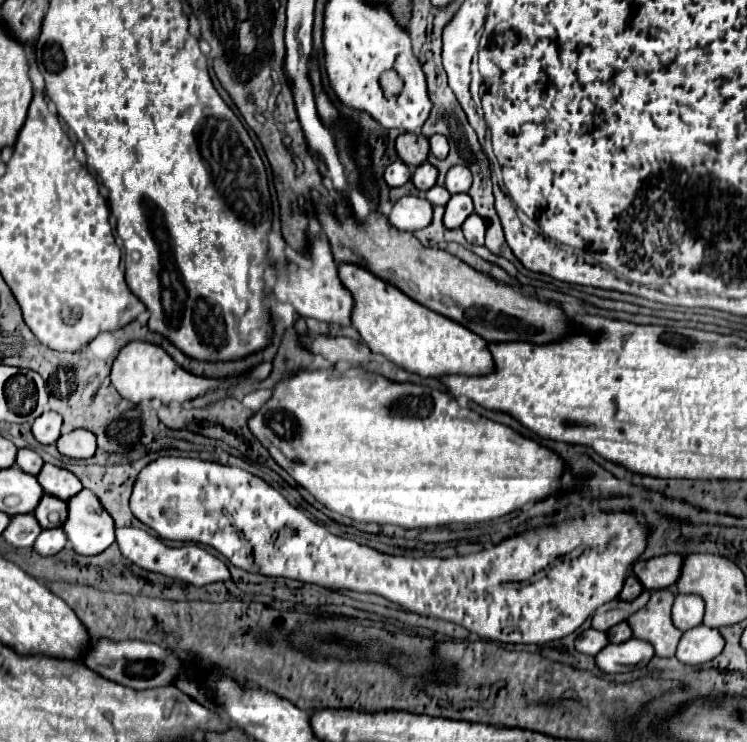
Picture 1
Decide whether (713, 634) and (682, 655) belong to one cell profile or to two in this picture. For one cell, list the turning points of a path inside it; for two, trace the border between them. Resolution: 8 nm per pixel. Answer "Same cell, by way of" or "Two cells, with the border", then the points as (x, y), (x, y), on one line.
Same cell, by way of (696, 653)

